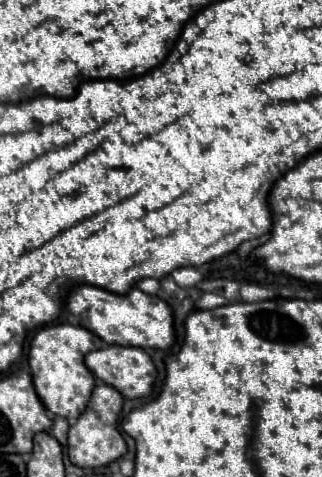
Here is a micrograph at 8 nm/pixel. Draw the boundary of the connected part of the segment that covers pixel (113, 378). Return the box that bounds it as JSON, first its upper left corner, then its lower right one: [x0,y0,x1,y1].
[85,346,157,398]

